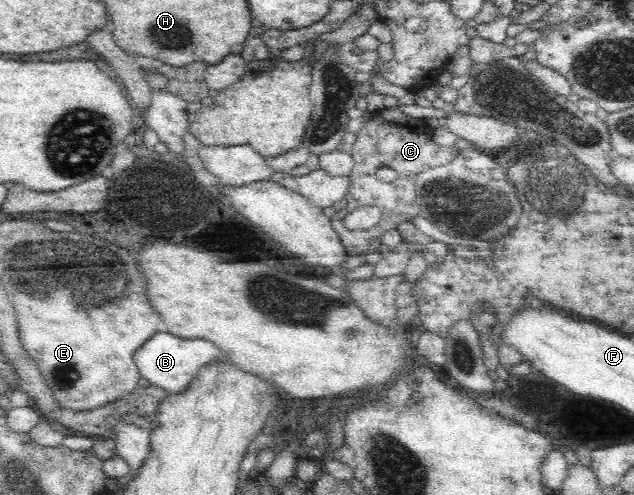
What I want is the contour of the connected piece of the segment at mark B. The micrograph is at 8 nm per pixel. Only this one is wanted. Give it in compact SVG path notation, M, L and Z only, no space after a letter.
M168 330L154 332L148 340L144 340L144 344L132 356L142 378L172 394L182 392L201 367L217 361L228 361L226 354L214 343L202 338L180 338L170 334Z

